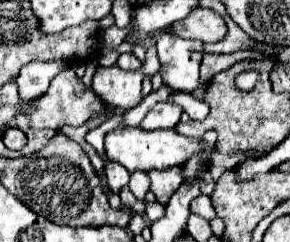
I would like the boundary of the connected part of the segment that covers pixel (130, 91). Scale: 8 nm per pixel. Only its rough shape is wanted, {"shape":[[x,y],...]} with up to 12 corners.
{"shape":[[149,47],[137,71],[99,67],[93,91],[107,107],[125,109],[143,99],[143,77],[159,69]]}

